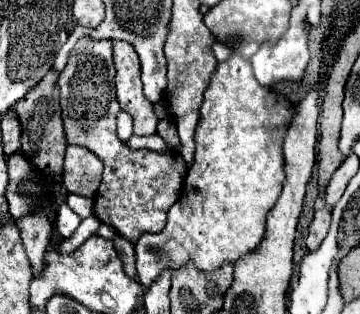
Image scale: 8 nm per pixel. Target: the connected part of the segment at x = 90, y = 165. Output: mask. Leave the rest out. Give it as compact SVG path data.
M69 145L63 165L63 183L69 193L95 197L103 173L103 163L85 147Z

